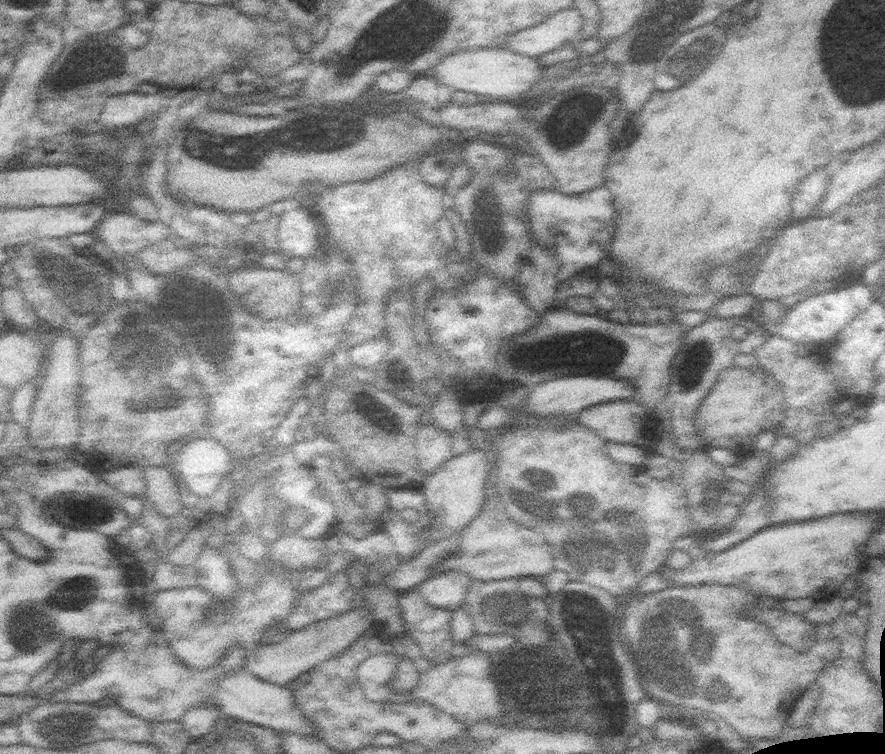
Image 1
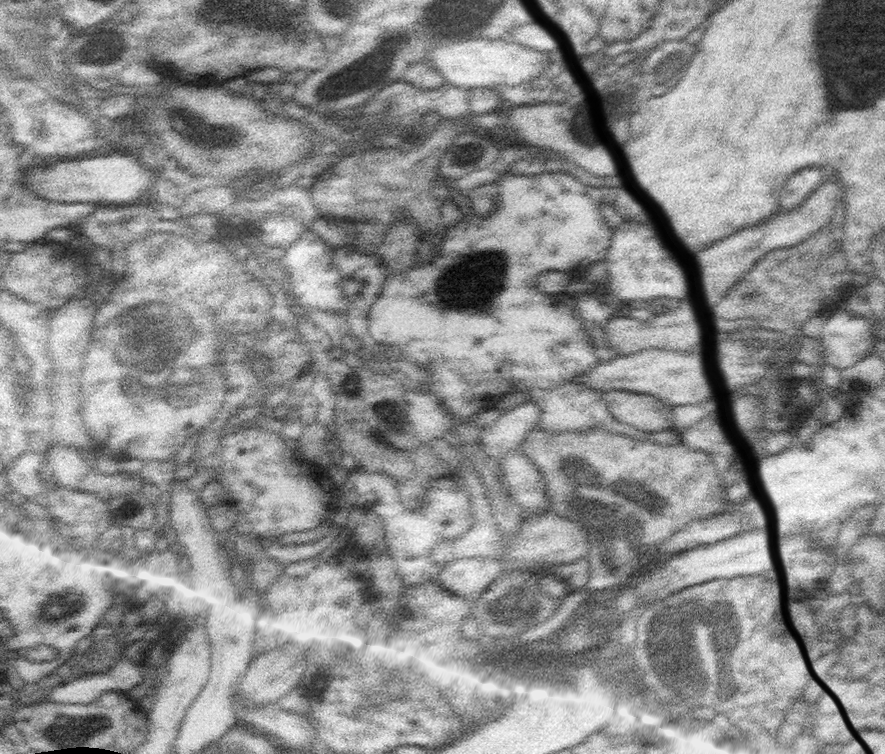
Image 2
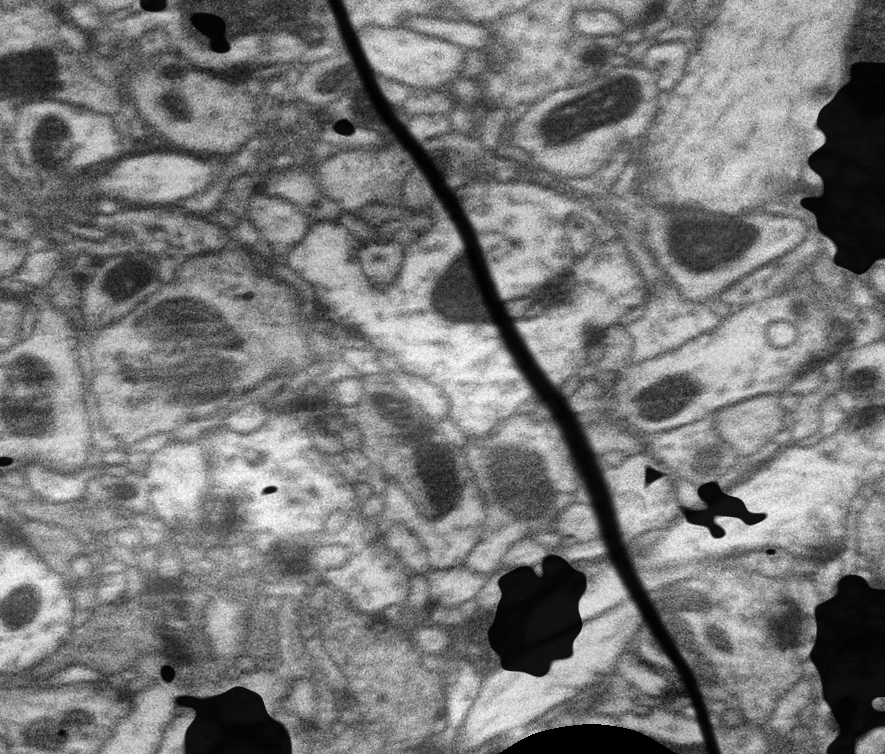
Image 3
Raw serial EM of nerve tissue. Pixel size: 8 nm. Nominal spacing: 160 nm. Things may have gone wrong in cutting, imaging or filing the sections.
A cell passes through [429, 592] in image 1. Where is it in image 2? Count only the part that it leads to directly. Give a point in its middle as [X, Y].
[470, 577]

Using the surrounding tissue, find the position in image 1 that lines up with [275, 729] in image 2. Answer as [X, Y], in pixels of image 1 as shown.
[276, 722]

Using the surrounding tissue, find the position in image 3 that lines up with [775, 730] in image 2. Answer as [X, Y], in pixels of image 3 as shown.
[768, 727]

